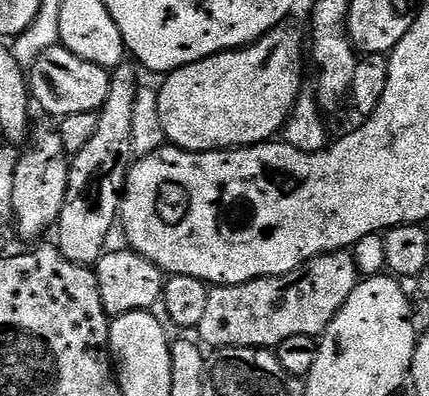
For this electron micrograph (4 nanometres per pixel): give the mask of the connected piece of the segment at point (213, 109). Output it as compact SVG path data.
M282 25L269 31L262 39L249 44L247 47L242 47L235 51L224 51L218 55L207 57L203 61L195 61L188 63L186 67L180 67L177 71L170 71L164 76L162 87L157 91L157 108L159 109L159 121L163 125L163 133L166 140L172 146L181 147L185 151L227 151L238 147L253 147L257 143L267 143L274 138L273 135L282 130L285 124L289 122L289 114L293 112L293 107L297 104L301 91L301 58L306 58L307 43L301 40L301 35L295 28L290 25Z

